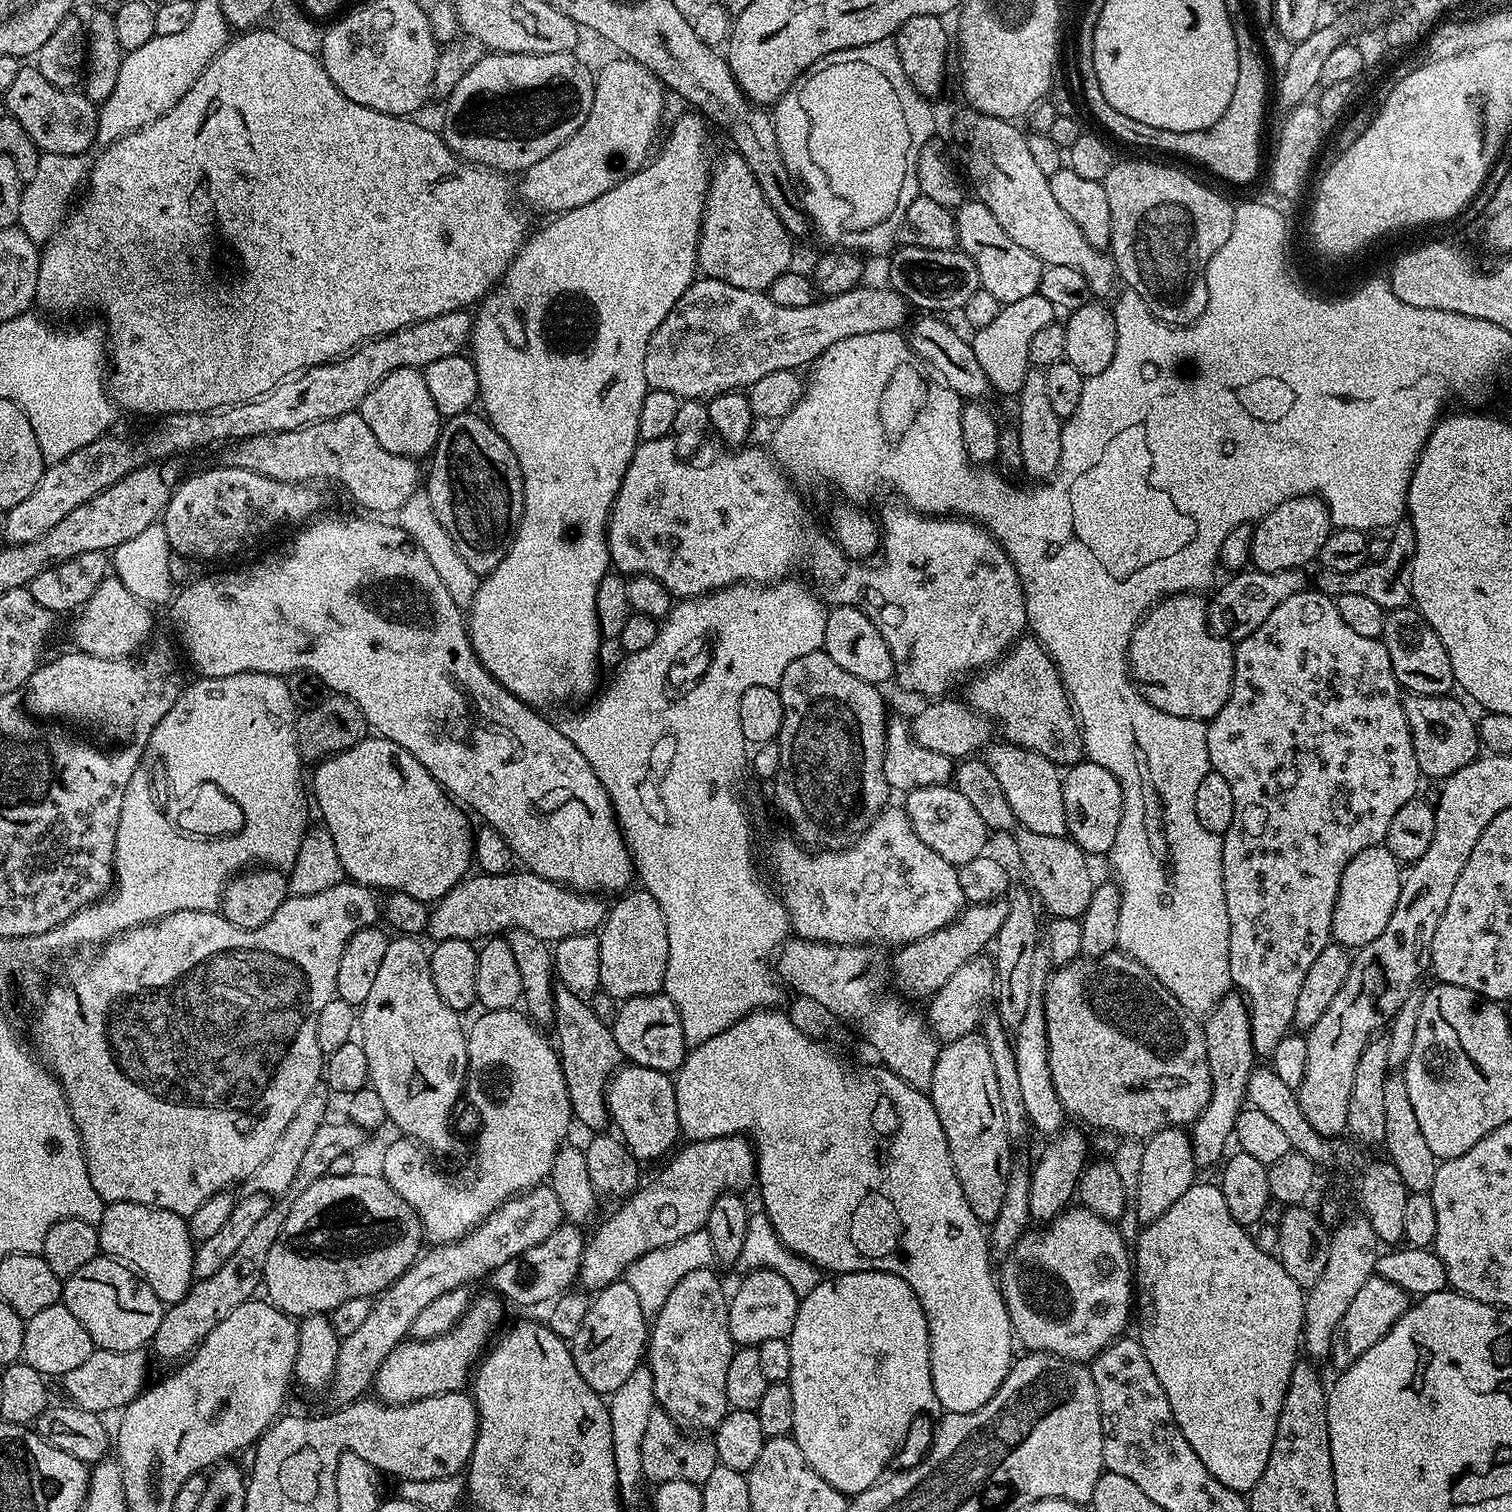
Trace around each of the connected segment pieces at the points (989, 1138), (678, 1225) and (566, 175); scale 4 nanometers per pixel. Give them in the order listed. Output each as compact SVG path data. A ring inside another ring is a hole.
M973 1034L949 1040L941 1047L934 1066L930 1095L934 1110L938 1114L938 1122L942 1122L942 1130L946 1134L954 1174L962 1186L966 1202L970 1202L970 1210L974 1210L974 1214L982 1222L995 1221L1006 1198L1006 1178L1009 1170L1014 1167L1014 1160L1013 1145L1006 1130L1006 1118L1002 1114L1002 1098L998 1094L998 1078L994 1074L994 1062L990 1062L988 1041L983 1035Z
M723 1136L709 1140L694 1140L685 1143L685 1148L665 1166L657 1180L645 1183L636 1189L631 1196L609 1220L601 1219L596 1233L587 1237L584 1257L581 1260L579 1283L588 1290L599 1290L613 1284L627 1273L629 1266L638 1262L642 1254L650 1250L658 1250L686 1238L690 1234L701 1231L710 1218L710 1206L718 1202L725 1192L743 1193L743 1188L753 1187L756 1180L756 1153L754 1145L747 1136Z
M615 58L594 76L594 102L586 122L558 150L546 154L519 177L518 196L536 212L559 214L569 212L594 198L602 198L606 190L618 186L649 163L652 143L664 116L666 89L659 78L638 62Z

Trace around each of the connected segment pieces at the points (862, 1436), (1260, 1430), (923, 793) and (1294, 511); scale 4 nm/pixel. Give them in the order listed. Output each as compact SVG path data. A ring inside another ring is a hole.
M841 1272L829 1275L821 1279L819 1284L814 1286L810 1294L806 1294L800 1301L800 1308L796 1312L796 1321L792 1327L792 1332L787 1338L790 1346L790 1378L788 1379L788 1389L794 1398L794 1426L791 1430L791 1437L796 1441L798 1450L806 1458L808 1465L834 1490L844 1493L851 1498L860 1492L864 1492L870 1486L874 1486L877 1480L885 1475L888 1463L892 1460L892 1455L900 1448L900 1443L908 1436L908 1431L912 1428L916 1416L925 1412L933 1418L941 1415L942 1409L938 1402L938 1394L934 1394L934 1382L930 1374L930 1346L928 1345L928 1319L922 1310L922 1302L910 1290L902 1278L894 1274L885 1272Z
M1195 1182L1161 1217L1156 1221L1145 1223L1139 1229L1140 1237L1136 1240L1136 1248L1134 1244L1134 1308L1137 1313L1140 1311L1140 1334L1138 1334L1140 1346L1145 1351L1158 1382L1165 1390L1173 1416L1187 1442L1194 1448L1194 1453L1198 1454L1198 1458L1205 1463L1206 1470L1222 1486L1241 1494L1251 1493L1258 1478L1262 1478L1262 1470L1266 1470L1266 1462L1270 1462L1270 1450L1274 1446L1274 1434L1278 1426L1278 1414L1282 1410L1282 1398L1286 1398L1286 1386L1290 1386L1290 1374L1294 1370L1298 1353L1302 1348L1306 1299L1302 1285L1292 1280L1290 1274L1286 1274L1286 1270L1273 1253L1271 1256L1266 1249L1259 1248L1248 1232L1251 1231L1245 1225L1239 1224L1234 1214L1230 1214L1230 1210L1226 1210L1226 1198L1219 1183Z
M951 783L913 788L905 796L908 797L902 801L902 807L914 826L914 834L918 834L934 854L942 854L946 862L957 866L985 855L989 828L983 824L981 815L974 810L969 799Z
M1299 496L1276 506L1270 514L1257 520L1252 530L1250 564L1258 571L1301 569L1310 560L1315 561L1326 538L1332 531L1333 522L1329 510L1319 496Z

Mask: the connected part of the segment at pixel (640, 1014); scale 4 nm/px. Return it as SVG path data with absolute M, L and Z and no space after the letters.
M635 996L623 1001L619 1005L616 1021L610 1027L625 1061L667 1074L679 1072L684 1065L686 1045L682 1034L682 1018L669 996Z

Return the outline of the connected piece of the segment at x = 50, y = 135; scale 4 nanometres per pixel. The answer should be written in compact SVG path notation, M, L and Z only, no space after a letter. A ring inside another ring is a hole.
M21 66L10 90L2 93L2 100L10 115L30 134L41 153L70 154L78 156L87 153L91 144L97 143L98 108L80 90L59 88L51 85L36 66Z

